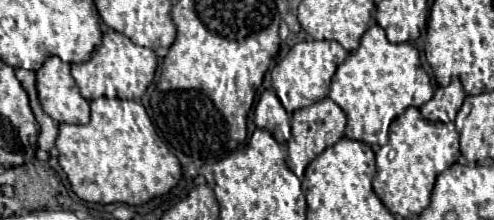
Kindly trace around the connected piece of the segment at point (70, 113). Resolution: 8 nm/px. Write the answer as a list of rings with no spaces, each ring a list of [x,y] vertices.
[[[51,56],[37,70],[37,92],[43,110],[55,122],[87,124],[89,102],[79,94],[79,88],[69,72],[69,64]]]

